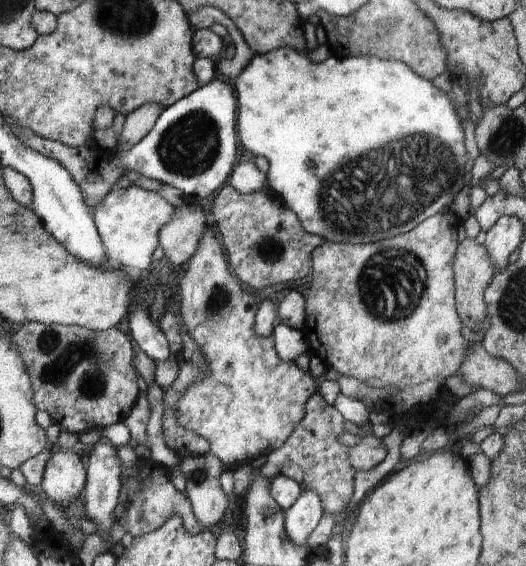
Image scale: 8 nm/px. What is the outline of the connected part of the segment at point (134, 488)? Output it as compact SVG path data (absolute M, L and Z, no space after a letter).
M137 461L130 469L123 470L123 477L128 480L129 492L126 501L126 512L120 524L128 529L128 535L139 537L154 532L163 526L172 515L180 515L184 528L190 534L197 535L206 528L192 510L189 498L177 491L170 481L169 471L154 461Z

